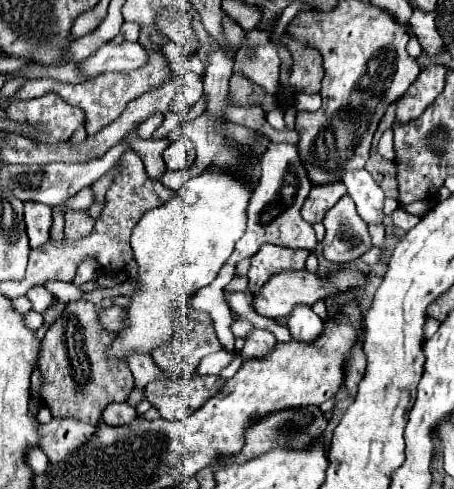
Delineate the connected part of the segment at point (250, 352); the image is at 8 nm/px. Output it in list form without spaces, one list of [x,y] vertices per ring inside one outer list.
[[[254,329],[252,335],[246,339],[244,349],[240,351],[242,361],[250,361],[250,359],[262,359],[266,355],[270,355],[276,347],[276,339],[270,331],[266,329]]]

